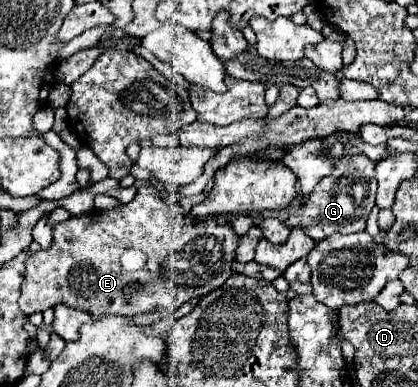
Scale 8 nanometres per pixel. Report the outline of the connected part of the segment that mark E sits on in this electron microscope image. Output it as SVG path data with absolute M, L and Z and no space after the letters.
M156 185L140 187L136 197L110 211L90 211L80 217L70 217L68 221L62 221L54 227L54 241L48 251L38 251L34 257L28 259L26 263L26 273L24 273L24 283L22 283L22 295L20 295L20 309L26 315L32 315L36 311L46 311L58 303L64 303L68 307L78 307L82 311L90 311L94 317L102 313L118 313L118 315L140 315L140 313L152 313L152 311L176 311L182 303L186 303L192 297L202 297L214 289L218 289L230 275L232 275L232 265L236 259L236 247L238 247L238 235L226 221L226 217L194 217L194 215L182 215L176 209L170 209L166 201L160 195L160 189Z

